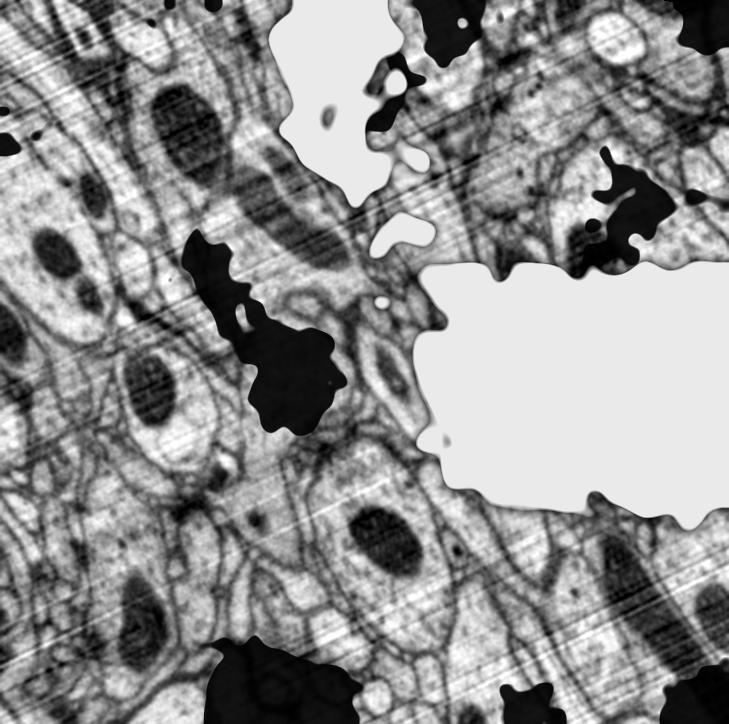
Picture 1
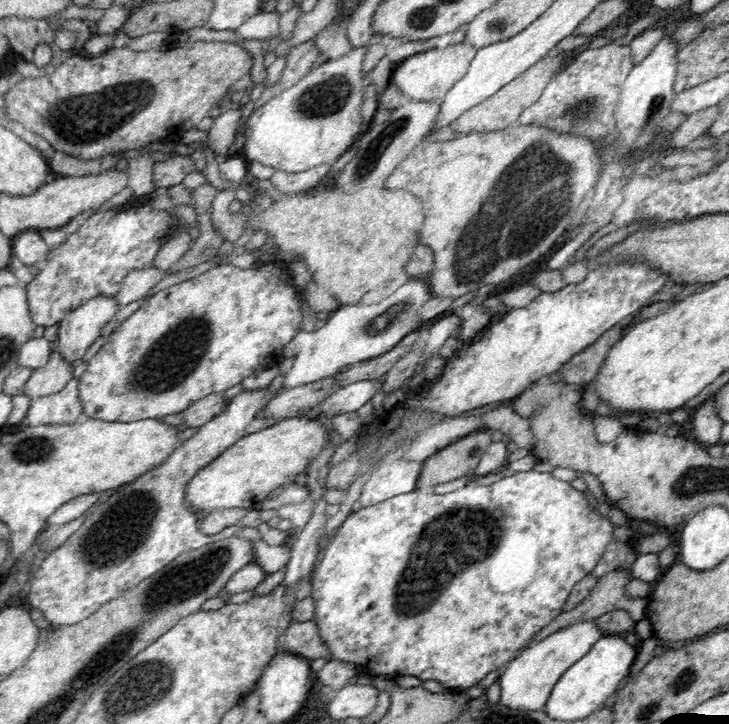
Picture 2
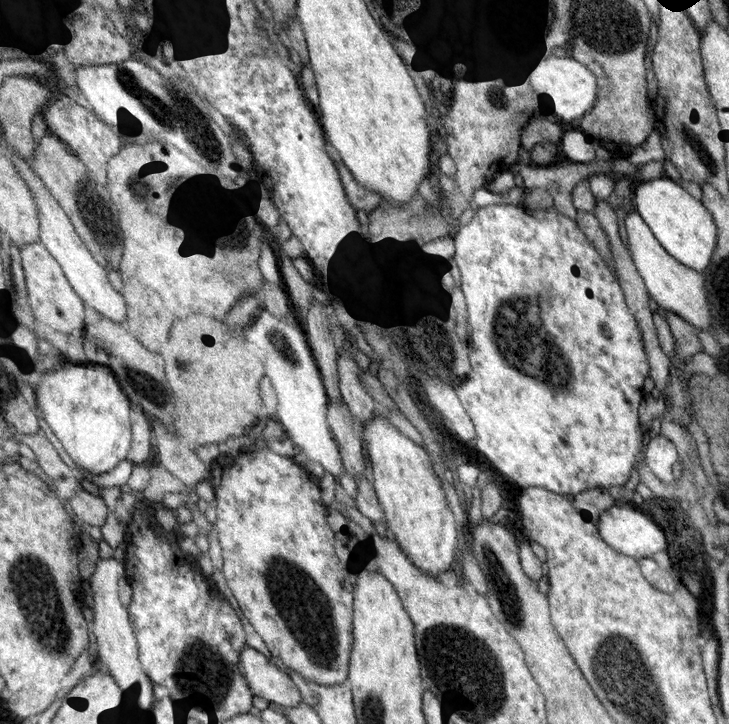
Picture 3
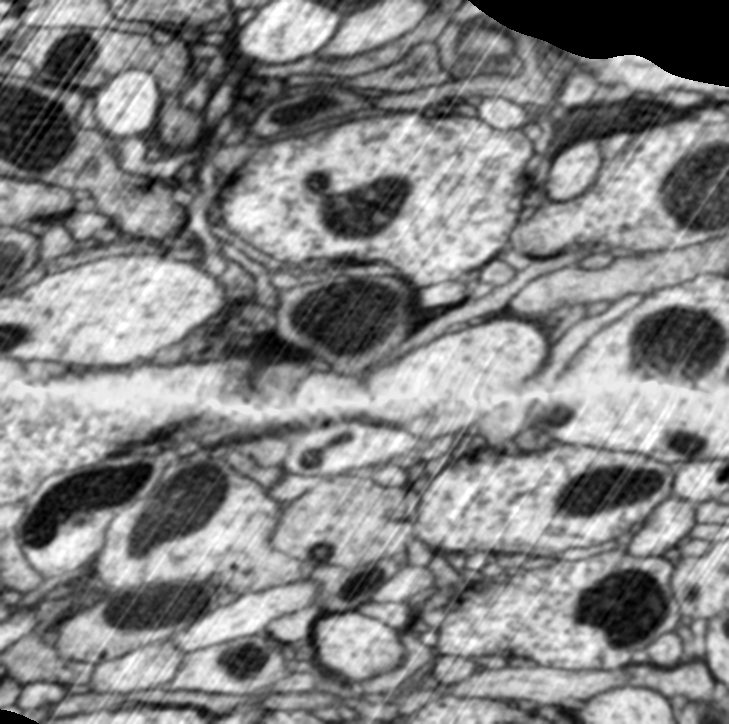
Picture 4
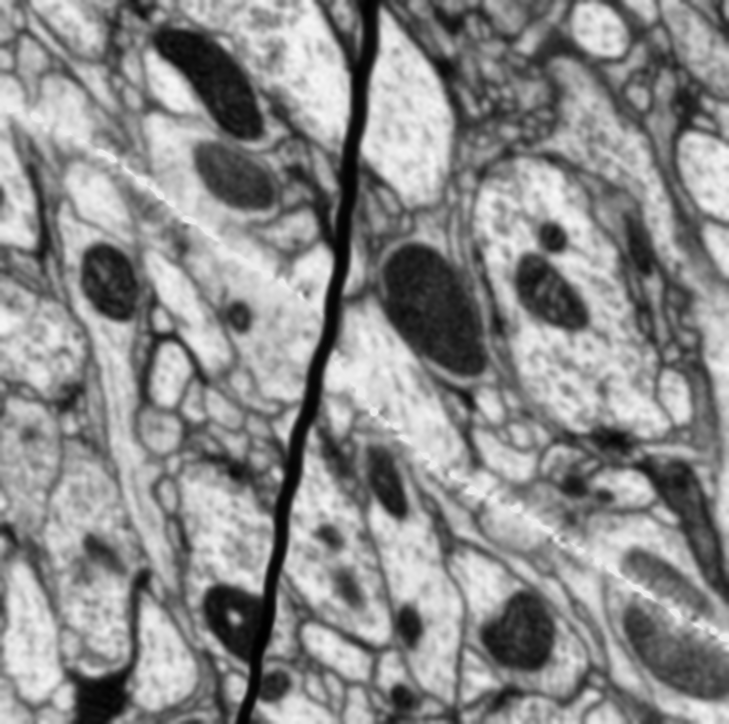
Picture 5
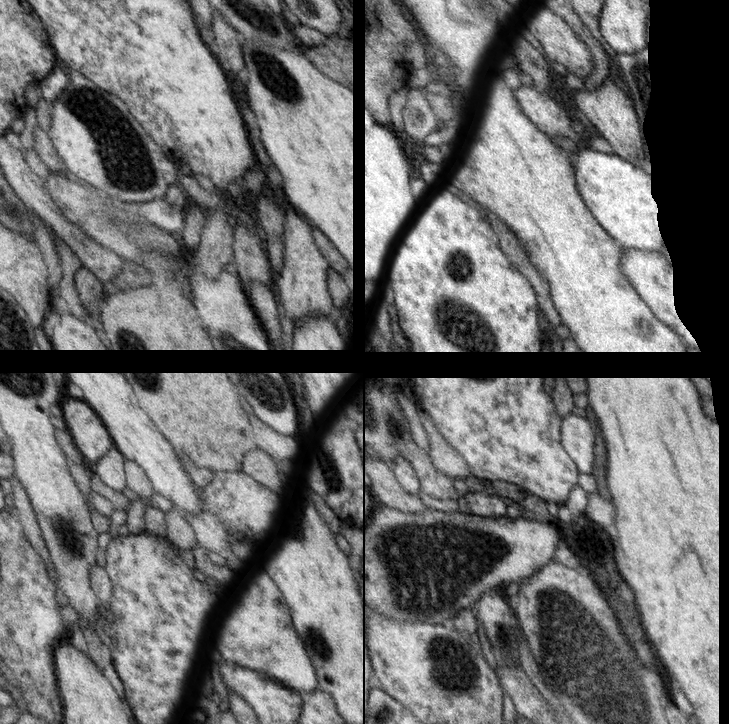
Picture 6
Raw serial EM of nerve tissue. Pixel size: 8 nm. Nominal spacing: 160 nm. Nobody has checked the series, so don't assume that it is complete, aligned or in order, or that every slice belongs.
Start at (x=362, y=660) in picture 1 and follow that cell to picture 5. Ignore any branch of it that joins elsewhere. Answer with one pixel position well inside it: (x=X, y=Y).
(x=334, y=651)

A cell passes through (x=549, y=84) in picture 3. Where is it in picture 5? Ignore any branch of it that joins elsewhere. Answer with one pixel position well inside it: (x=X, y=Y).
(x=598, y=30)

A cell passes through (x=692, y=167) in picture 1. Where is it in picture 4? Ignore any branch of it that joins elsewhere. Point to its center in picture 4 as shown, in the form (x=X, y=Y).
(x=395, y=15)

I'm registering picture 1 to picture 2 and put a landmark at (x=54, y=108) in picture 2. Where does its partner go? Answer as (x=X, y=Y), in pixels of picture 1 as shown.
(x=135, y=652)

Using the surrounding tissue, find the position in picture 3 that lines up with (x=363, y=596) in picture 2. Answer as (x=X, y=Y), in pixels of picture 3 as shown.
(x=560, y=434)

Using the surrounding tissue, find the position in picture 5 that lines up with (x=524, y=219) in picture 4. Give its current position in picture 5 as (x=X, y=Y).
(x=582, y=448)

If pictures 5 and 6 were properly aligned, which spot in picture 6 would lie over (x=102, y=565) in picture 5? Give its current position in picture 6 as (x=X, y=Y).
(x=31, y=643)

